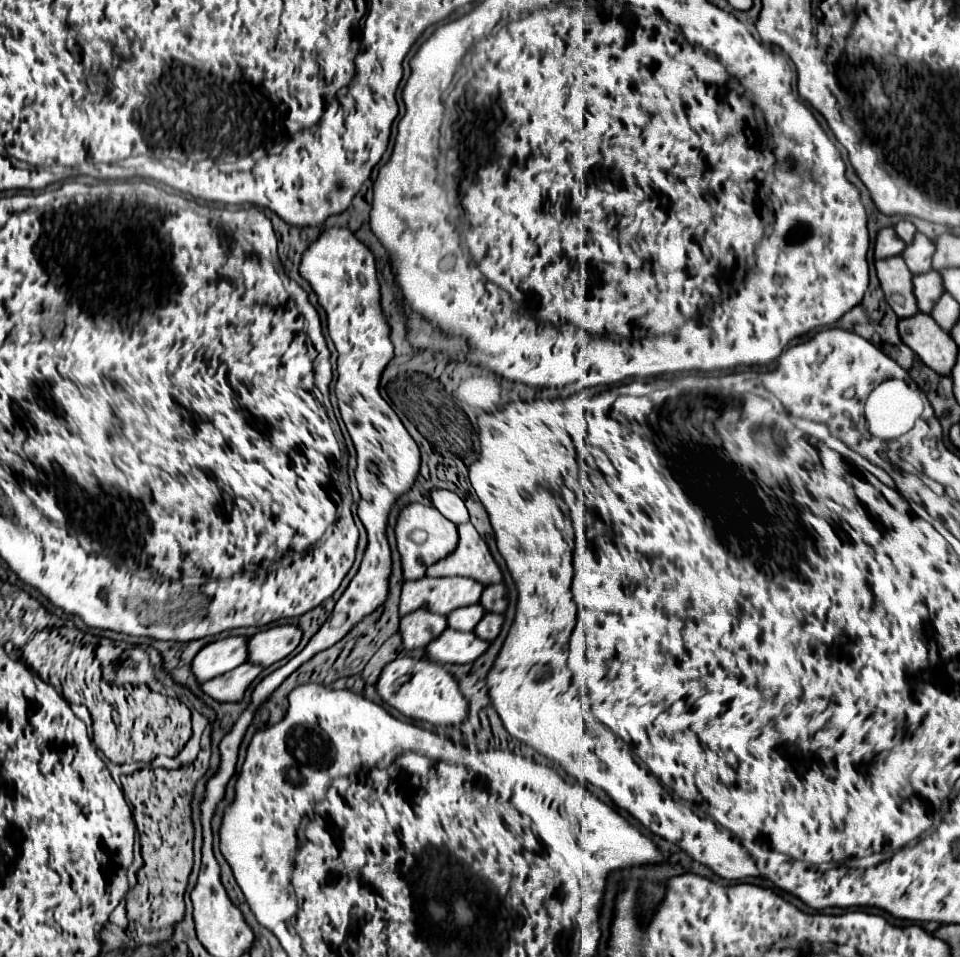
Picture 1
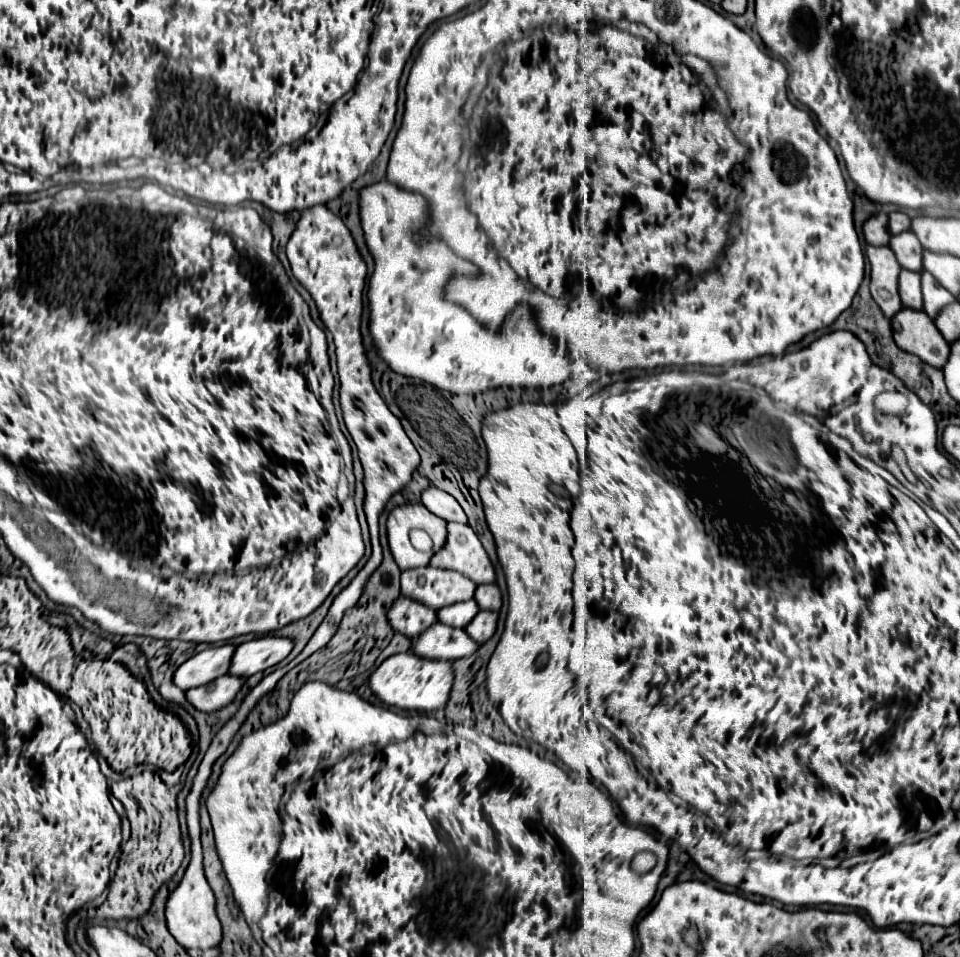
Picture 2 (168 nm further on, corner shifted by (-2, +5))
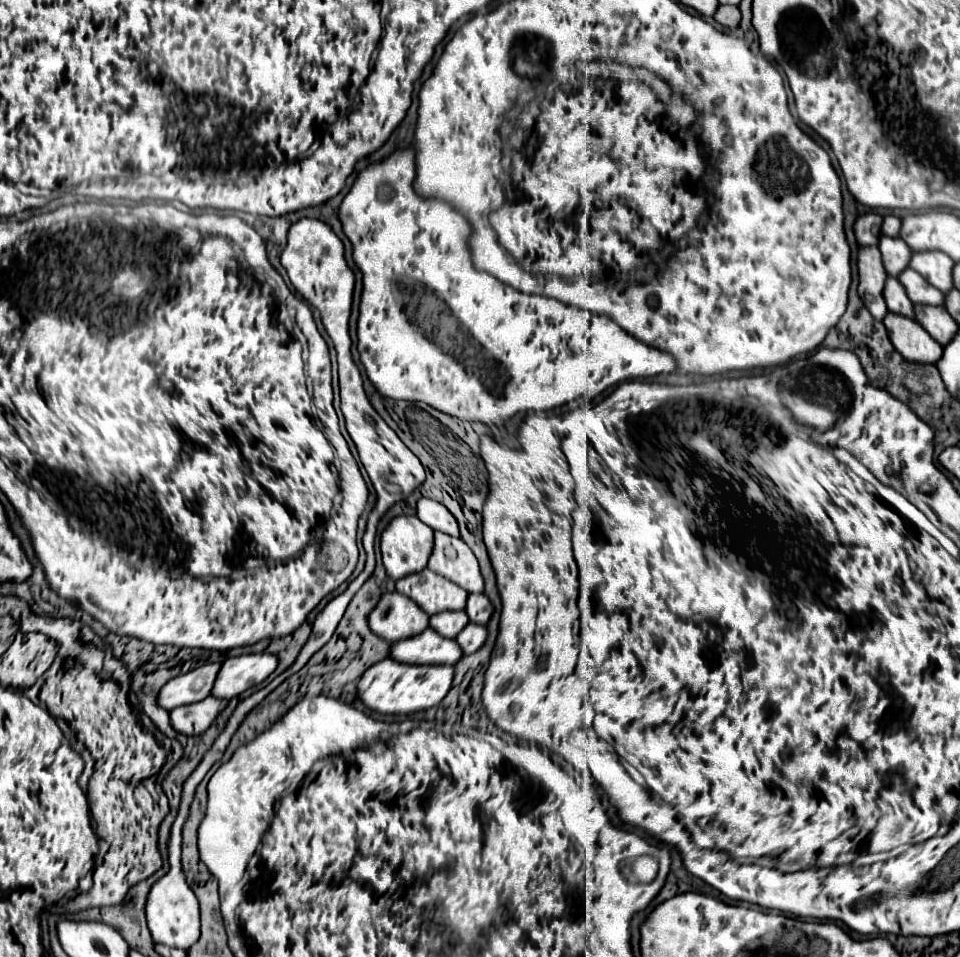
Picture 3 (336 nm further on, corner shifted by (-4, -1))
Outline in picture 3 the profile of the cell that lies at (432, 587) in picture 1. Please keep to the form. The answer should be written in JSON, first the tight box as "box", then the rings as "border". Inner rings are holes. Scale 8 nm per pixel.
{"box":[395,568,467,616],"border":[[[429,568],[397,580],[395,588],[399,594],[409,596],[429,616],[443,610],[463,610],[467,600],[467,592],[463,588]]]}

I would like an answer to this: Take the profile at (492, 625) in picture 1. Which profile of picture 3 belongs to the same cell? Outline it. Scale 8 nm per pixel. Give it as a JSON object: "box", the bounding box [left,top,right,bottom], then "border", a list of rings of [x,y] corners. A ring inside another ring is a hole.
{"box":[457,624,487,654],"border":[[[467,624],[459,634],[457,634],[457,644],[463,650],[463,654],[473,654],[477,652],[487,638],[487,628],[481,624]]]}

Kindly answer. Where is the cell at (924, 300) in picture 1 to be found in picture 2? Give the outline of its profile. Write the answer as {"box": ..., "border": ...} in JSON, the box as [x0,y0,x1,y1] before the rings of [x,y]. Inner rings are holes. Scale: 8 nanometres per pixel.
{"box":[899,270,923,310],"border":[[[903,270],[899,274],[899,294],[901,294],[903,306],[913,308],[913,310],[921,310],[923,308],[923,294],[921,294],[921,286],[919,286],[919,272]]]}

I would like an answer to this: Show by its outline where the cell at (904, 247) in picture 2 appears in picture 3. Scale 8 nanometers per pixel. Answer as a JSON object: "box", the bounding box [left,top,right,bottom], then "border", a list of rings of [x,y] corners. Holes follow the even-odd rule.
{"box":[879,236,911,276],"border":[[[881,236],[879,250],[881,250],[881,256],[883,256],[883,266],[885,266],[889,276],[899,276],[907,268],[911,250],[901,238]]]}

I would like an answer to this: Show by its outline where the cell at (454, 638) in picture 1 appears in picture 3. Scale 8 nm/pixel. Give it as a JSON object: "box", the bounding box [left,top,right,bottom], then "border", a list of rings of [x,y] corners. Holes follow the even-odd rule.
{"box":[389,628,463,664],"border":[[[431,628],[409,640],[399,640],[389,652],[389,658],[405,664],[455,664],[461,656],[463,652],[455,640],[443,638]]]}

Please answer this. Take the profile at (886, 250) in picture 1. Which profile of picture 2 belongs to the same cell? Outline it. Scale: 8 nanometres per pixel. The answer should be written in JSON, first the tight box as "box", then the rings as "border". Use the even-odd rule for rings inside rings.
{"box":[863,214,891,246],"border":[[[887,214],[871,216],[863,226],[863,234],[865,234],[867,244],[887,246],[887,242],[891,240],[891,232],[887,230]]]}

